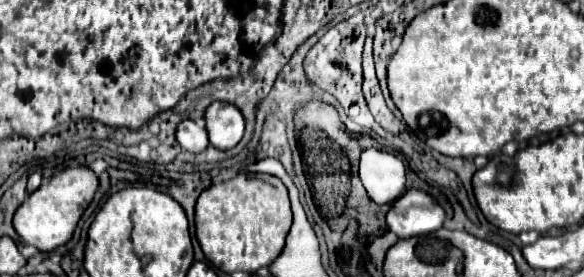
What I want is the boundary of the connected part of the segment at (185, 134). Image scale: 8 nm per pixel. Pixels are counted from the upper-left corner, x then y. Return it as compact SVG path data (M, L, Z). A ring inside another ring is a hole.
M183 120L177 126L177 142L189 152L203 152L209 146L207 130L193 120Z

